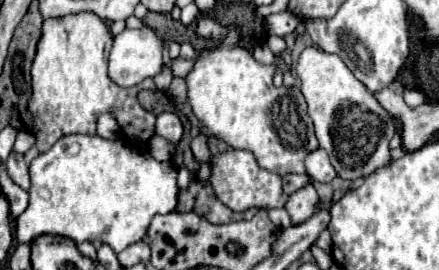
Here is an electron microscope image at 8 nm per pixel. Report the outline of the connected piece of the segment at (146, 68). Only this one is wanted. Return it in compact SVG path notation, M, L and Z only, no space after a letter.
M126 29L120 35L114 37L114 45L108 57L108 75L110 79L120 87L134 87L146 77L154 77L162 71L162 41L160 37L150 29Z

